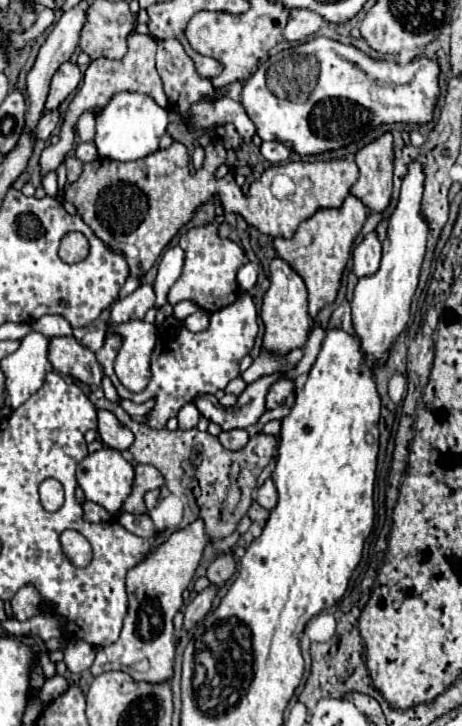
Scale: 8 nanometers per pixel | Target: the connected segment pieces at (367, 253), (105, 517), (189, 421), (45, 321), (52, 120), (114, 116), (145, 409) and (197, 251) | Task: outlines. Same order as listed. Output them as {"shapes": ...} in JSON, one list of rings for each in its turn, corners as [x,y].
{"shapes":[[[[369,232],[353,250],[353,272],[361,276],[375,274],[381,260],[381,242],[377,232]]],[[[89,500],[83,502],[83,512],[85,512],[87,522],[109,522],[109,520],[113,520],[113,514],[109,514],[107,510],[103,510],[103,506],[89,502]]],[[[187,404],[187,406],[183,406],[181,410],[179,410],[179,414],[177,414],[177,420],[179,420],[179,428],[181,430],[189,430],[189,428],[195,428],[197,426],[197,422],[199,422],[199,418],[201,418],[201,414],[199,414],[199,410],[195,408],[195,404]]],[[[43,316],[37,322],[33,322],[33,330],[41,332],[49,338],[53,336],[69,336],[71,334],[71,326],[63,316]]],[[[47,110],[47,112],[43,114],[43,118],[41,118],[39,126],[37,126],[37,138],[47,140],[47,138],[51,136],[51,132],[57,128],[59,120],[61,120],[61,116],[59,116],[59,112],[57,112],[57,110]]],[[[119,92],[107,102],[107,106],[101,112],[97,112],[97,152],[101,158],[111,158],[119,162],[145,158],[147,154],[159,150],[159,138],[165,134],[167,124],[167,110],[161,108],[153,98],[139,92]]],[[[123,400],[121,406],[123,406],[123,410],[127,410],[127,414],[131,414],[131,418],[135,418],[135,422],[147,422],[147,414],[151,414],[153,402],[135,404],[131,400]]],[[[215,222],[187,230],[181,236],[179,246],[185,250],[185,266],[183,266],[181,278],[169,290],[167,300],[171,302],[171,305],[182,300],[191,300],[197,306],[201,306],[205,312],[215,312],[235,302],[235,298],[239,296],[235,274],[247,262],[243,250],[235,242],[219,238],[219,230]]]]}

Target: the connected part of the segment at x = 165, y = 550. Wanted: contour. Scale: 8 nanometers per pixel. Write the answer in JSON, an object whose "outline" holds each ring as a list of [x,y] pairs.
{"outline":[[[197,518],[189,526],[175,530],[163,544],[149,550],[145,558],[127,572],[129,610],[123,622],[123,630],[117,642],[99,648],[97,658],[91,666],[93,676],[99,676],[109,670],[121,670],[135,678],[135,682],[163,684],[173,678],[173,658],[177,644],[173,616],[183,606],[181,596],[193,580],[207,542],[209,538],[205,534],[203,520]]]}

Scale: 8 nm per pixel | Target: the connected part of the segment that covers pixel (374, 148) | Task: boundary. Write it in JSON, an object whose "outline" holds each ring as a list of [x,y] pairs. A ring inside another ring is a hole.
{"outline":[[[385,132],[359,148],[355,162],[359,166],[359,180],[353,184],[351,194],[371,212],[385,210],[393,190],[393,136]]]}

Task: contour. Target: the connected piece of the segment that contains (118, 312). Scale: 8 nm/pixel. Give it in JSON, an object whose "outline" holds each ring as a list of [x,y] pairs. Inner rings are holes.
{"outline":[[[143,284],[139,286],[139,290],[135,290],[133,294],[129,294],[127,298],[119,298],[113,306],[111,306],[111,320],[109,320],[109,328],[127,322],[127,320],[135,320],[135,318],[143,318],[147,314],[149,308],[155,306],[155,290],[153,284]]]}

